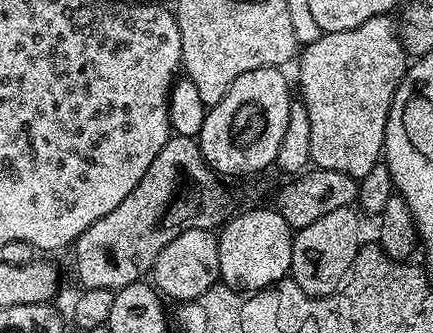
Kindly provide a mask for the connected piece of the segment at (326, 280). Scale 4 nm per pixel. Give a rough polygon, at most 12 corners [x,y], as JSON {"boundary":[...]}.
{"boundary":[[358,210],[294,232],[289,271],[308,297],[332,297],[363,244]]}

